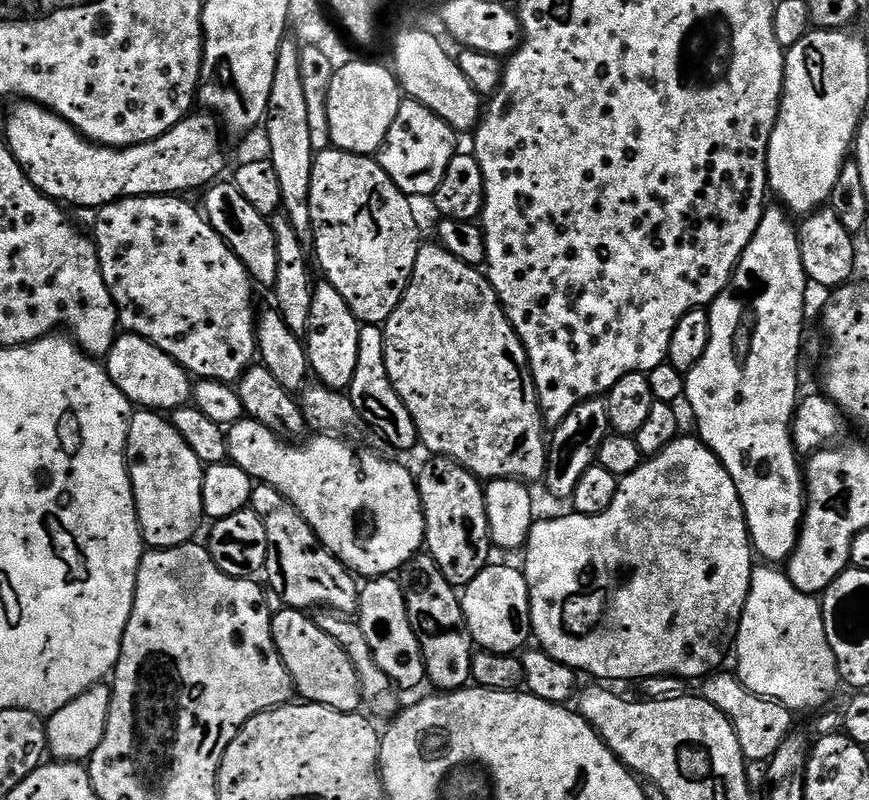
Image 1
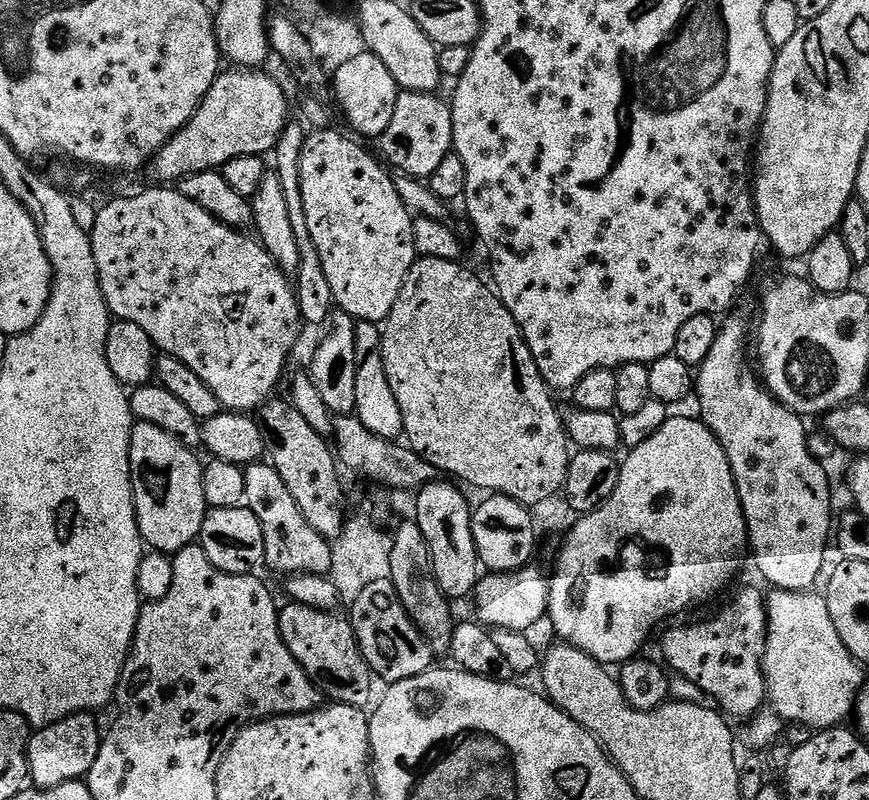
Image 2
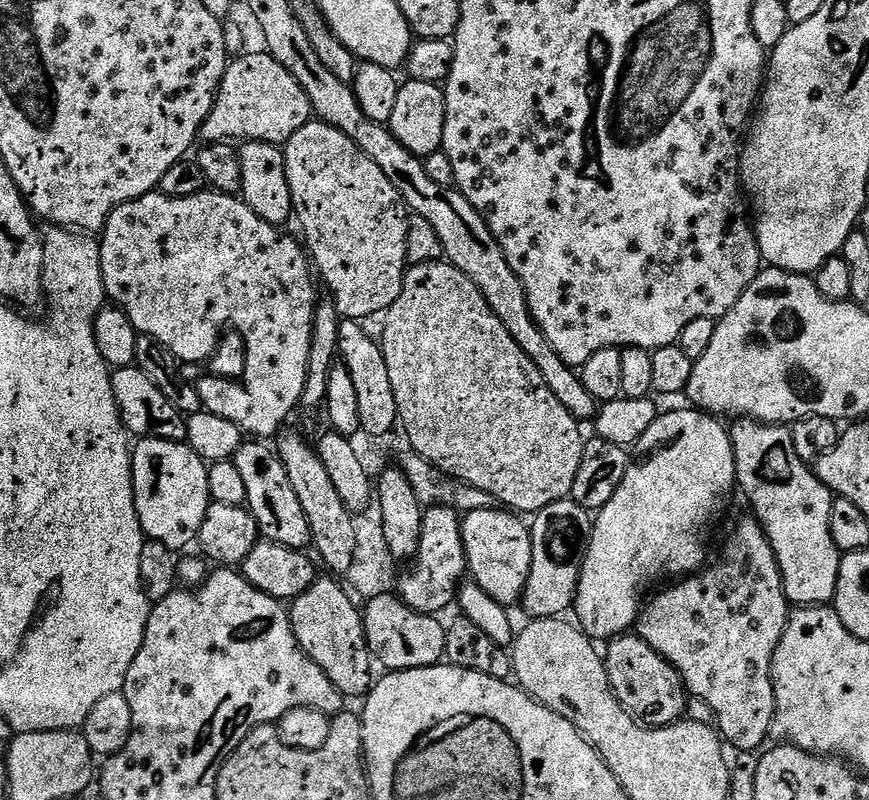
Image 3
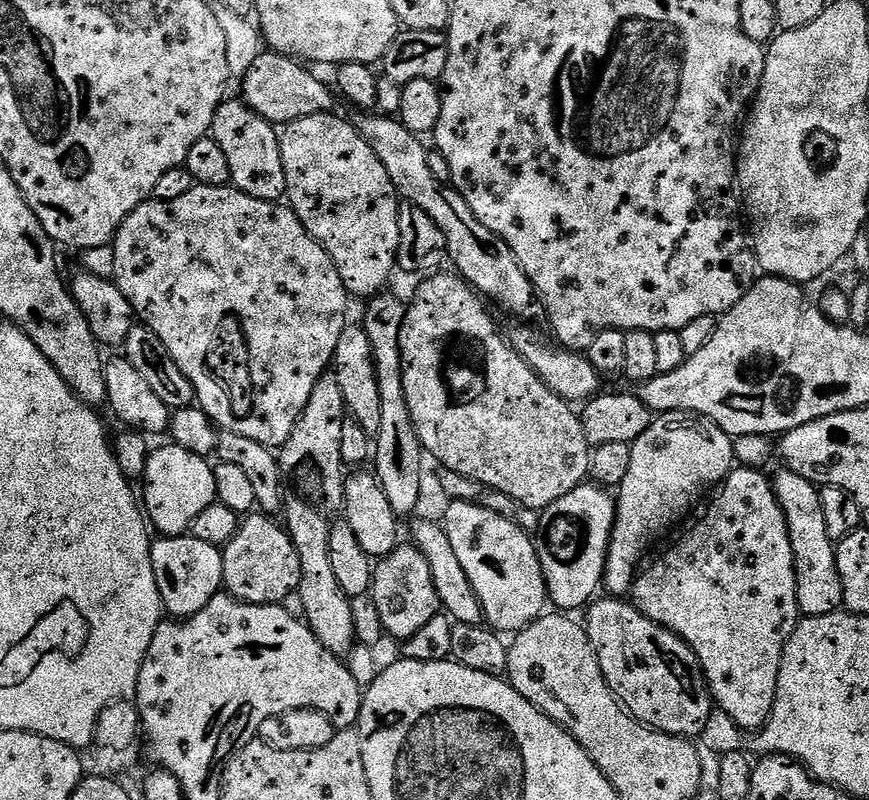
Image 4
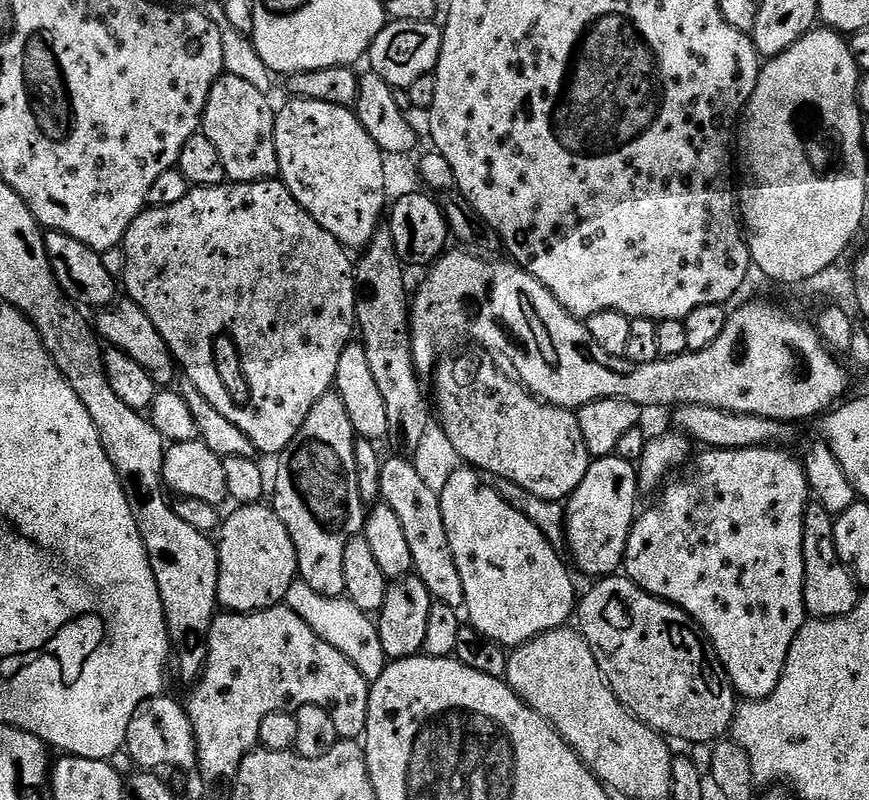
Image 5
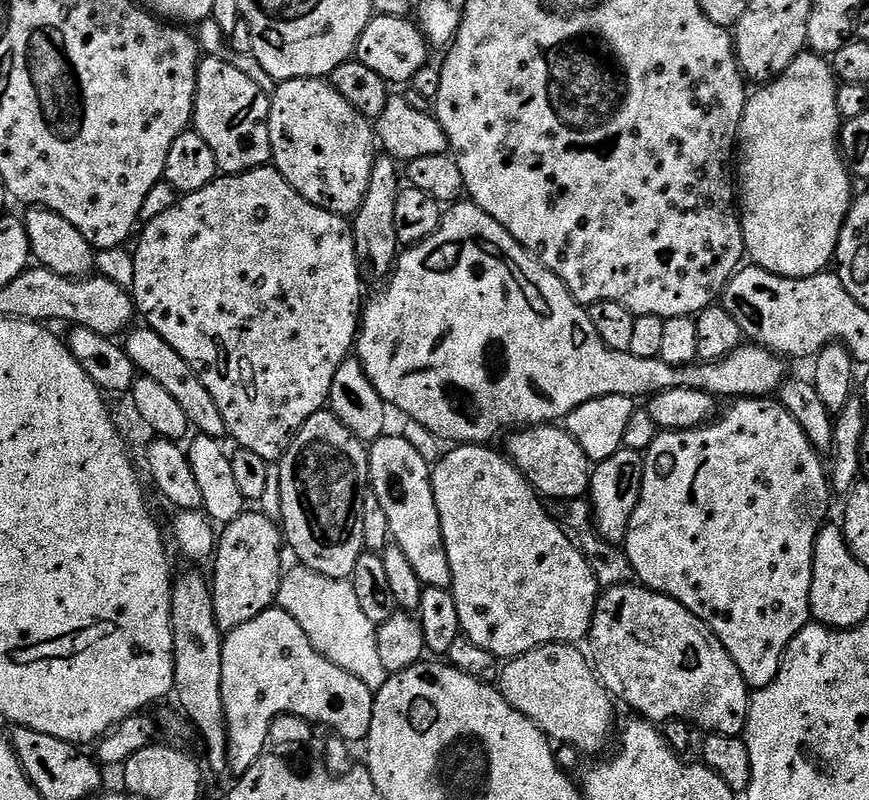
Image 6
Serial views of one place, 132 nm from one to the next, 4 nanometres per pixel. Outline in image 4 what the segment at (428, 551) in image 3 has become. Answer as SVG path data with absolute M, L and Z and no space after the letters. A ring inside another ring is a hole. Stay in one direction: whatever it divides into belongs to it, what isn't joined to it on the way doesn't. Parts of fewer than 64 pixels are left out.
M404 542L375 565L370 601L380 615L380 624L397 642L414 638L430 618L441 615L440 598L430 572L430 562L415 546Z

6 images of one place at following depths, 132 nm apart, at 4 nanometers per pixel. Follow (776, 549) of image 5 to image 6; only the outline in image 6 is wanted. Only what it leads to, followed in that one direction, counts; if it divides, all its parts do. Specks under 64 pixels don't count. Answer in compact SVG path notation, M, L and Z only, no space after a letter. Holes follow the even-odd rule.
M746 396L736 398L724 413L721 411L715 418L694 428L683 428L680 432L661 431L644 456L644 473L642 474L642 490L638 498L638 506L634 506L634 514L630 518L628 532L624 536L623 550L628 556L635 579L651 592L660 592L664 596L674 598L690 614L694 614L722 642L722 646L734 658L734 666L742 674L749 689L765 688L774 682L784 657L784 651L790 646L792 639L810 623L810 582L812 581L812 559L814 558L814 542L824 527L828 516L828 492L830 493L830 476L821 453L816 451L810 442L806 430L794 422L794 418L780 405L779 399L766 396Z

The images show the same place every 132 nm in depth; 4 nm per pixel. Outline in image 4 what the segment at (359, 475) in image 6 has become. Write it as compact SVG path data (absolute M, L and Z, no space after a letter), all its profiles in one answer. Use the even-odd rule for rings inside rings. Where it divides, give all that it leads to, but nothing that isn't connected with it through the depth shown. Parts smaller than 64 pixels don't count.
M329 370L322 374L322 378L318 378L318 386L314 386L314 391L310 393L310 402L294 426L292 437L278 452L280 473L284 479L282 520L302 562L302 578L298 591L304 607L303 619L318 638L318 642L322 642L326 650L341 658L347 657L357 643L356 616L352 613L353 601L342 590L342 586L338 586L334 566L330 566L330 530L334 521L344 511L346 465L342 458L342 422L345 419L346 398L342 398L342 385L338 383L335 371Z

